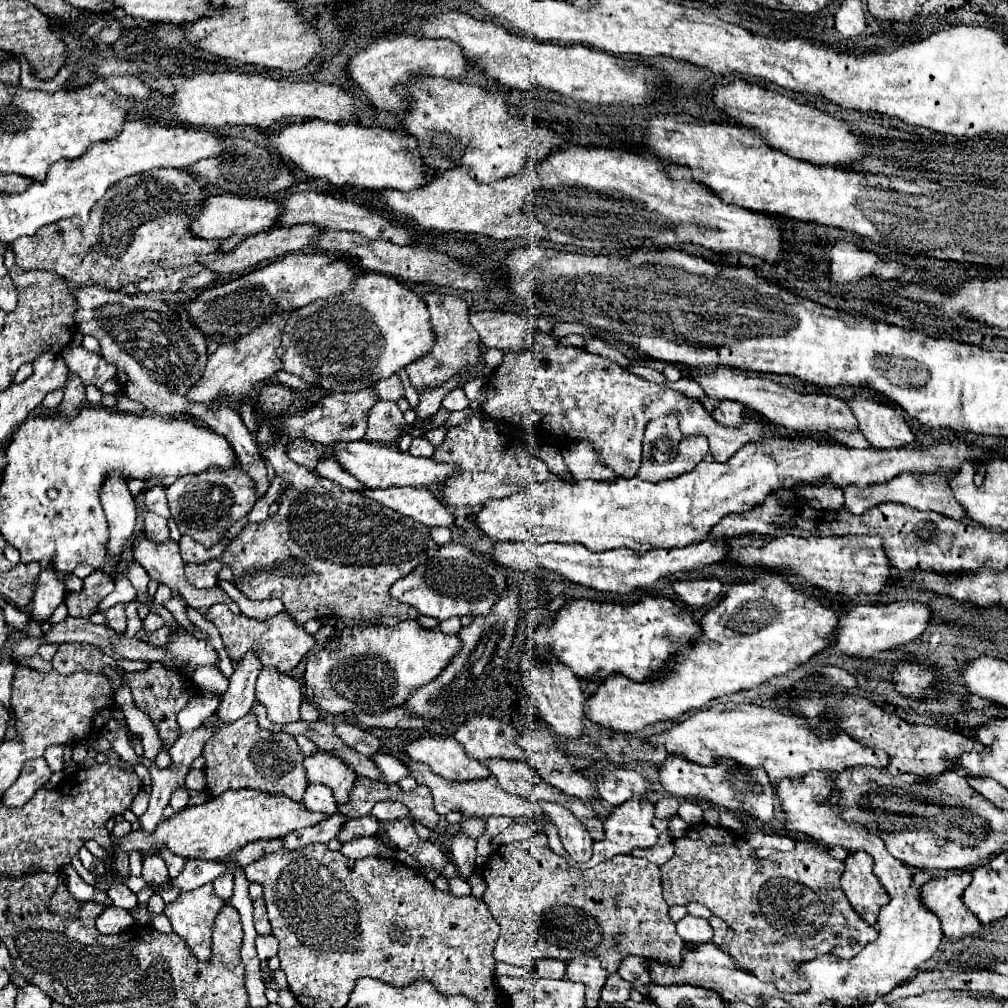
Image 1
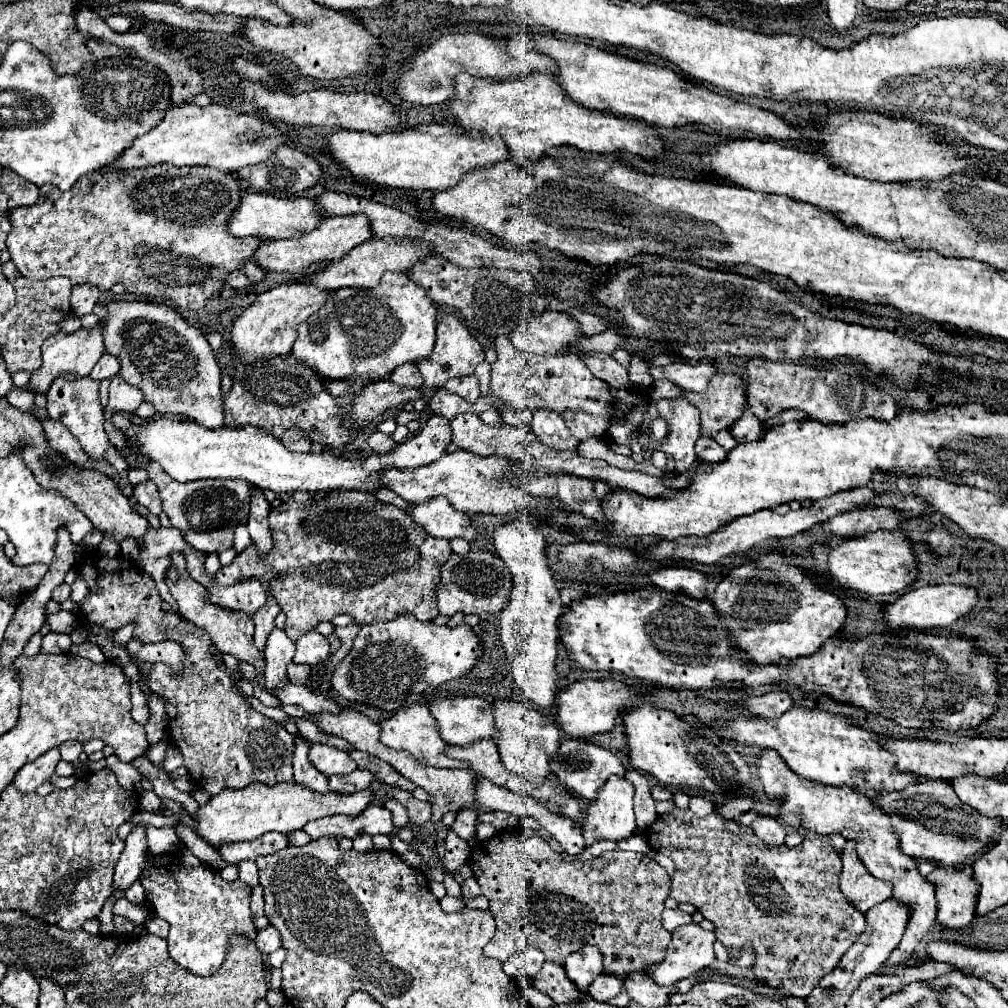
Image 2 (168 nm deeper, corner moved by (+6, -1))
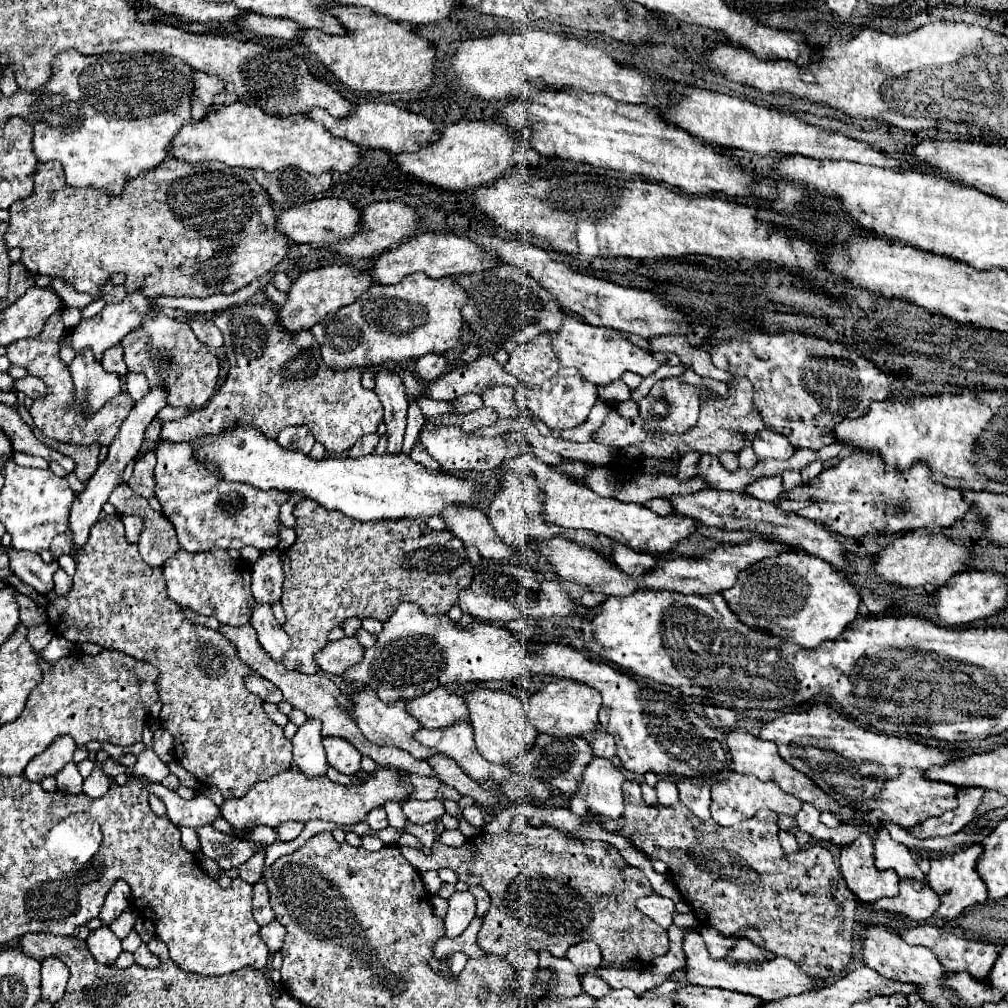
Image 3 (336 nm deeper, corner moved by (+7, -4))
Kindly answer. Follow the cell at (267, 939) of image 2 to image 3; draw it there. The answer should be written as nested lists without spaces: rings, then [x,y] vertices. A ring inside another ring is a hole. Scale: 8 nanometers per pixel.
[[[277,921],[261,927],[261,939],[265,941],[265,945],[269,947],[271,953],[279,951],[283,947],[283,939],[285,939],[285,927]]]

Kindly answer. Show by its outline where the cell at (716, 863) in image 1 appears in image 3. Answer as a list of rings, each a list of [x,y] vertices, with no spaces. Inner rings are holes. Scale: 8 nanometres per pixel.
[[[637,781],[623,783],[625,811],[619,823],[603,823],[605,831],[621,831],[641,853],[649,859],[659,859],[667,865],[671,879],[683,899],[691,905],[699,923],[715,927],[723,937],[731,937],[743,929],[757,929],[763,937],[763,949],[773,951],[777,957],[791,959],[811,979],[831,983],[839,973],[847,971],[853,957],[853,927],[857,913],[857,899],[847,889],[847,883],[833,861],[833,855],[823,845],[811,845],[787,855],[777,839],[777,813],[759,811],[753,819],[723,827],[713,819],[699,819],[687,807],[655,805],[649,807],[642,797]]]

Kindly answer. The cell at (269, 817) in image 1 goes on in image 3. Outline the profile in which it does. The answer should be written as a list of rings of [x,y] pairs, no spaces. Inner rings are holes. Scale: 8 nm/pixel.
[[[377,767],[375,777],[365,775],[361,785],[357,783],[355,787],[343,787],[339,783],[331,783],[327,777],[307,779],[307,777],[299,775],[299,771],[289,769],[289,771],[283,771],[275,777],[271,777],[269,781],[255,783],[255,787],[251,787],[245,797],[225,799],[221,805],[221,817],[235,829],[235,833],[239,837],[259,825],[269,825],[269,827],[277,829],[285,821],[307,823],[311,819],[323,819],[323,821],[333,821],[339,825],[355,825],[355,823],[363,821],[371,809],[383,805],[385,801],[407,799],[407,791],[411,787],[399,775],[401,775],[401,771]]]

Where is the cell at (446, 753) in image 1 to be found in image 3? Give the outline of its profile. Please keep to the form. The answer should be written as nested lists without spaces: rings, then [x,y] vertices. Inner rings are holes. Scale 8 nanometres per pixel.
[[[367,687],[363,691],[359,691],[351,701],[353,701],[353,719],[357,721],[361,733],[367,735],[367,739],[371,743],[399,747],[399,749],[411,753],[419,761],[425,761],[431,755],[435,755],[431,749],[423,747],[419,741],[415,741],[415,733],[421,729],[421,723],[407,711],[407,701],[399,701],[399,703],[387,705],[373,691],[367,691]]]

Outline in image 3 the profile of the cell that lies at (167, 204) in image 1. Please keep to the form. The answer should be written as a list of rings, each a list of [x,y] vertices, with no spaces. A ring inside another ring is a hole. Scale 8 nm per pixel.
[[[165,159],[165,163],[161,163],[159,167],[151,169],[151,171],[143,171],[141,175],[129,179],[123,185],[121,195],[107,195],[101,189],[95,187],[67,187],[65,179],[63,179],[63,169],[59,167],[59,163],[47,163],[47,167],[37,167],[35,173],[35,191],[31,197],[13,203],[9,207],[9,227],[5,231],[5,243],[7,247],[19,247],[21,253],[21,263],[27,267],[27,271],[31,275],[49,275],[49,277],[65,277],[71,281],[71,285],[79,291],[79,293],[89,293],[89,295],[97,295],[101,291],[101,287],[105,285],[105,281],[113,275],[113,273],[125,273],[127,281],[125,281],[125,289],[127,293],[135,293],[137,289],[147,295],[147,297],[161,297],[161,295],[169,295],[169,297],[211,297],[215,293],[233,293],[245,285],[249,285],[253,279],[269,273],[277,263],[283,261],[285,253],[287,253],[287,245],[289,241],[279,235],[277,231],[273,231],[275,225],[275,211],[271,207],[271,199],[265,193],[265,189],[253,179],[251,169],[235,169],[235,167],[227,167],[223,163],[183,163],[183,161],[175,161],[175,159]]]

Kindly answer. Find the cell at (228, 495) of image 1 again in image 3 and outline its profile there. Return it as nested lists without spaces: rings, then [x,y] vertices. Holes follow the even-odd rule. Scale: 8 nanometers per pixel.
[[[159,441],[153,447],[153,451],[157,457],[155,497],[159,499],[161,513],[175,527],[177,539],[185,551],[191,551],[191,553],[213,551],[213,549],[227,551],[227,549],[243,549],[247,545],[251,545],[259,551],[265,551],[265,547],[277,547],[277,543],[279,543],[279,535],[277,535],[279,507],[281,507],[281,503],[285,503],[289,499],[289,495],[285,491],[275,491],[275,489],[263,491],[263,489],[255,489],[245,483],[225,483],[215,475],[207,475],[207,471],[203,471],[203,467],[187,461],[187,455],[191,455],[191,451],[187,451],[185,443]]]

